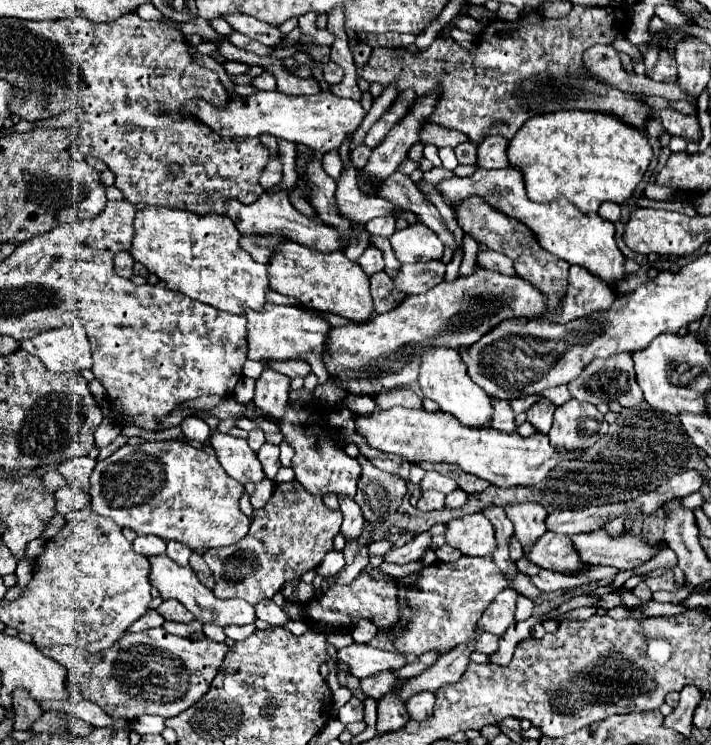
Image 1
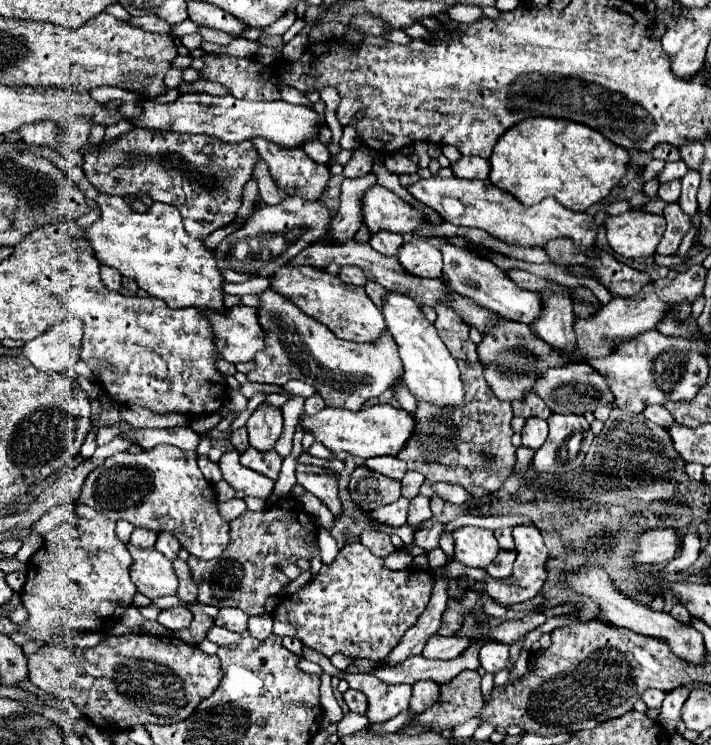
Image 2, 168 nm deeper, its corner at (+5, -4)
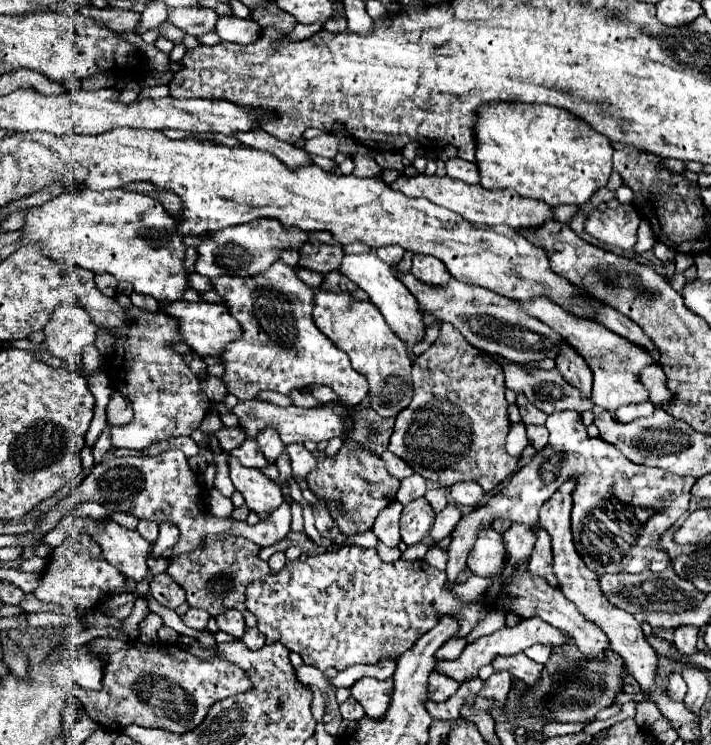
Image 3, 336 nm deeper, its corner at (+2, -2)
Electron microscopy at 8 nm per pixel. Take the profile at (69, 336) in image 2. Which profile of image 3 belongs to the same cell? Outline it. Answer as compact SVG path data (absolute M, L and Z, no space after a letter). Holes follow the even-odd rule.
M61 303L45 325L45 345L49 353L63 361L79 361L83 347L95 341L97 327L81 303Z

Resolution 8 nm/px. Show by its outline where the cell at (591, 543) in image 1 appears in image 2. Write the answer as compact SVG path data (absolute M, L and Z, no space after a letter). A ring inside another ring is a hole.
M648 529L636 537L636 551L632 561L636 565L644 563L666 563L674 557L678 549L676 529Z

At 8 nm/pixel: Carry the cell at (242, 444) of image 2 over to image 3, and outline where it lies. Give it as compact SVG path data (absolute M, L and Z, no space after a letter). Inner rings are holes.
M221 427L221 429L215 433L215 437L217 437L217 441L219 441L221 451L225 451L225 453L229 453L233 447L239 447L239 445L245 441L243 431L239 431L237 427L233 427L233 429Z

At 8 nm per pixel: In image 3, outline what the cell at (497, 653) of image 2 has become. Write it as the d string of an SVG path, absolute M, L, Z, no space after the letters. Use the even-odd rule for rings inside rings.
M525 653L509 655L509 657L497 657L493 661L493 667L495 667L495 671L503 671L503 669L509 671L515 679L525 681L529 687L535 687L539 683L541 671L543 671L543 665L535 663Z

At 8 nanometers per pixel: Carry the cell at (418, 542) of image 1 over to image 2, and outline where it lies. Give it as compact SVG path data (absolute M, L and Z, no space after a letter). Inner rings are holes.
M434 523L430 529L418 529L414 533L414 543L428 553L434 547L438 547L438 539L440 539L442 531L444 531L444 525L442 523Z

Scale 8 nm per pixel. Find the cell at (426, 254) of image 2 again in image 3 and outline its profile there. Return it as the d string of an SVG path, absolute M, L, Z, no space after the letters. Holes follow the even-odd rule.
M415 255L413 257L413 269L411 269L411 273L419 281L423 281L423 283L435 287L435 289L443 289L451 281L451 275L443 267L443 263L439 259L431 257L431 255Z

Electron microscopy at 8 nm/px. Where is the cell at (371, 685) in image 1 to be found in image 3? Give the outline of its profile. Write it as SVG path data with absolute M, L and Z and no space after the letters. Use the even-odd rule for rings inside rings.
M349 697L345 703L341 703L339 705L339 711L341 711L341 717L347 719L347 721L357 721L357 719L361 719L365 715L363 707L353 697Z

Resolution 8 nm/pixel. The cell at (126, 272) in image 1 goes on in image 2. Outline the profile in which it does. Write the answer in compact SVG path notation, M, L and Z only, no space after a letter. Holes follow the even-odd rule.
M102 265L102 267L100 267L100 275L102 275L102 281L104 281L104 285L106 285L108 289L118 291L118 289L122 287L122 277L120 277L112 267Z

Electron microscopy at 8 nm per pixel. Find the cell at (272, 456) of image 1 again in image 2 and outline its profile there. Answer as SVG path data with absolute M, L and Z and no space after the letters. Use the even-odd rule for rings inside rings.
M248 447L242 455L240 455L240 463L250 467L252 471L270 477L272 481L278 479L280 473L280 465L282 465L282 457L276 451L268 451L268 453L260 453L258 449Z

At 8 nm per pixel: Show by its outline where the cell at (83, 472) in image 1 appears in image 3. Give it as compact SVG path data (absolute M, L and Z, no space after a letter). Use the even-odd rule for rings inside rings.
M73 535L53 549L49 565L43 571L43 579L33 595L43 603L87 609L93 607L99 601L99 597L119 595L121 587L125 587L123 575L103 559L99 545L89 535Z

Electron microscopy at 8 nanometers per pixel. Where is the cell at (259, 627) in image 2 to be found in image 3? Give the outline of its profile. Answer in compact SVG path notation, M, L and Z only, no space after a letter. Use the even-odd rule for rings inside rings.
M253 627L253 629L245 629L245 633L243 633L243 637L241 637L241 643L243 643L247 649L251 649L251 651L257 651L259 647L265 645L263 635L257 631L257 627Z

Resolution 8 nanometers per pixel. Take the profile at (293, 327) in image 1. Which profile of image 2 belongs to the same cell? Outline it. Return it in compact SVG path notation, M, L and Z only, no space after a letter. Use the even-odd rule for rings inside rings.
M232 307L228 311L206 311L222 359L230 363L252 361L256 353L264 351L264 331L258 323L256 307Z

